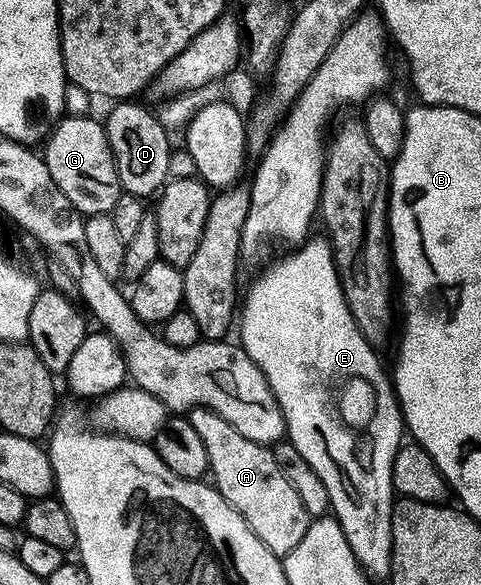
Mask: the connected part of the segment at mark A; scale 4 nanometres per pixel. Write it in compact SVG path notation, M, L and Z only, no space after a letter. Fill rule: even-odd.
M205 406L190 411L189 420L205 444L209 474L215 477L213 485L219 495L247 521L265 548L280 556L293 552L301 536L305 536L309 516L305 504L301 504L301 496L297 496L293 484L285 480L285 472L281 472L274 453L260 442L241 436L237 428Z

